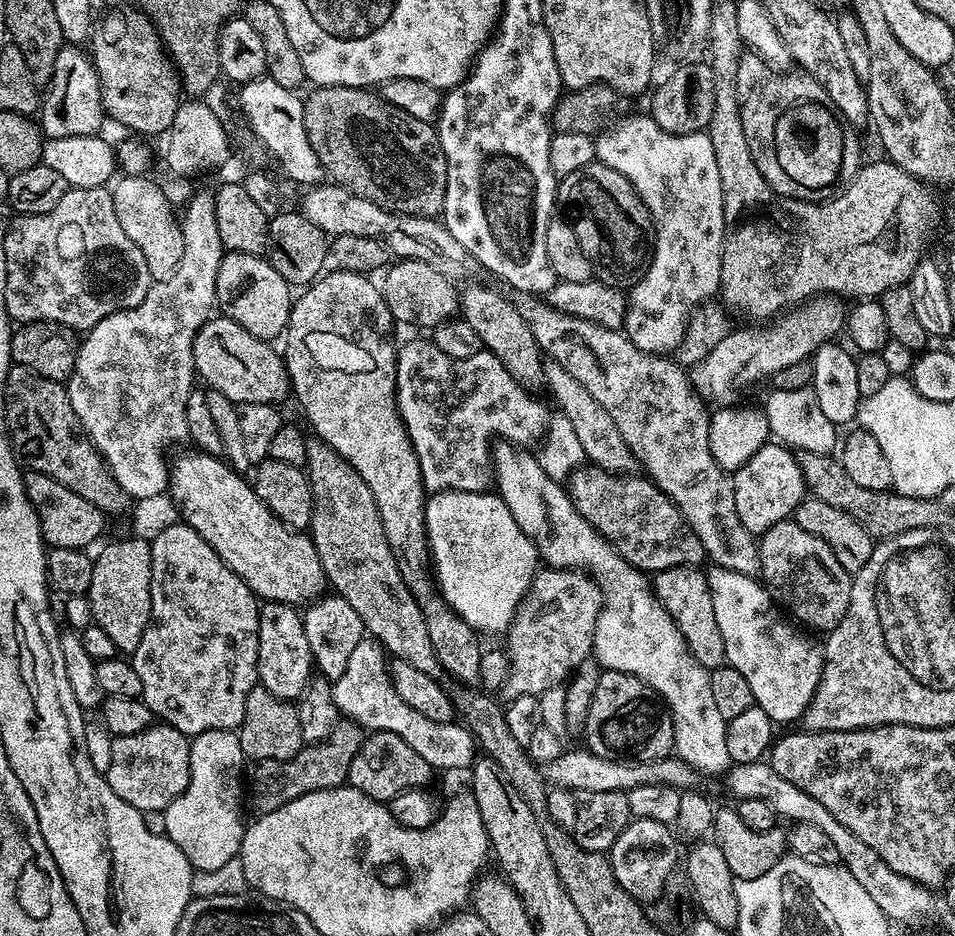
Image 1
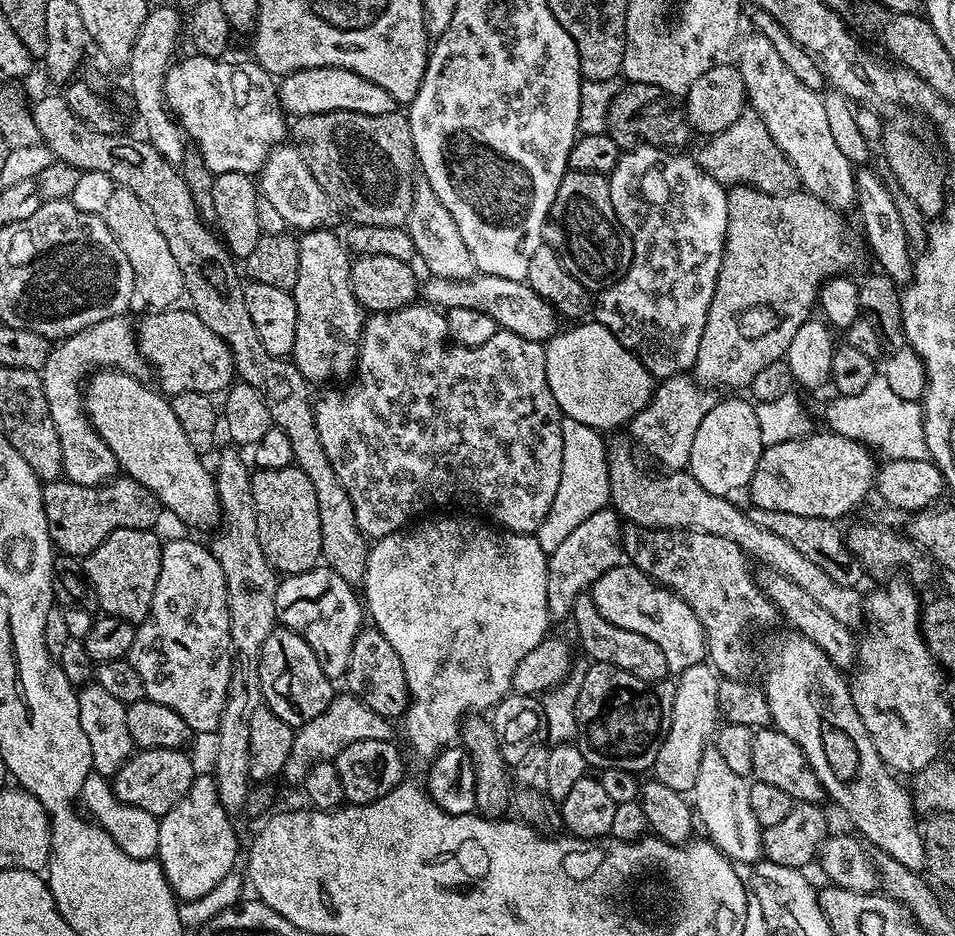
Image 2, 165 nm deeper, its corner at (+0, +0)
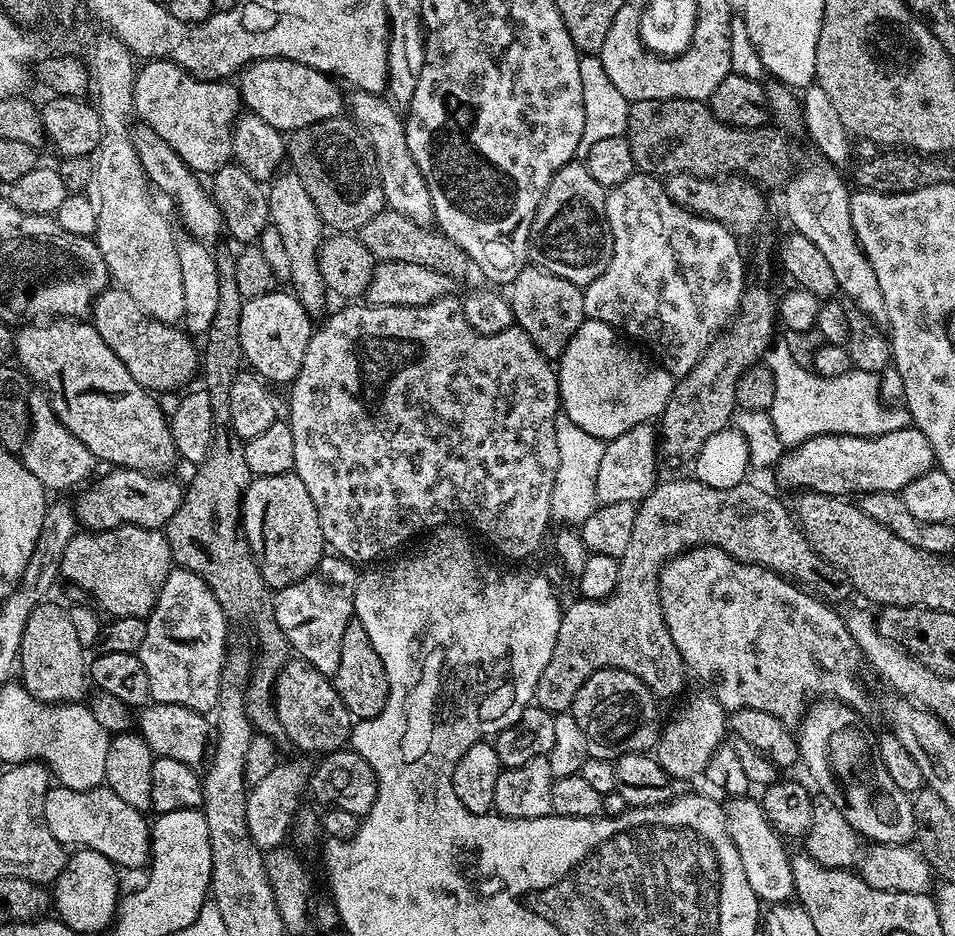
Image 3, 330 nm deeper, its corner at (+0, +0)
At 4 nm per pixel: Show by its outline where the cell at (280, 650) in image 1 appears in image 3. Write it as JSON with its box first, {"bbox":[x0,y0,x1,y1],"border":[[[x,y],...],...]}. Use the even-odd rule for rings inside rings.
{"bbox":[274,658,354,752],"border":[[[299,658],[289,659],[276,676],[274,693],[280,731],[304,752],[339,752],[349,743],[354,717],[346,710],[331,679]]]}

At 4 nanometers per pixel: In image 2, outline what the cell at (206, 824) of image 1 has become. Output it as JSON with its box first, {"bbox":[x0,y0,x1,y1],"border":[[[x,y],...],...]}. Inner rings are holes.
{"bbox":[158,774,236,901],"border":[[[200,774],[192,781],[187,794],[165,816],[159,817],[158,863],[164,870],[168,885],[181,901],[202,898],[202,894],[208,894],[235,869],[232,867],[236,864],[236,828],[228,816],[231,816],[229,809],[222,806],[215,779],[211,775]]]}

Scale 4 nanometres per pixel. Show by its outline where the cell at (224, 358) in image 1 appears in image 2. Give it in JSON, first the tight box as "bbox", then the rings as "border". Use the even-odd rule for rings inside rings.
{"bbox":[138,306,237,396],"border":[[[173,306],[167,310],[152,310],[138,324],[140,352],[160,379],[159,387],[170,396],[178,393],[206,393],[214,396],[227,391],[237,379],[230,346],[187,307]]]}

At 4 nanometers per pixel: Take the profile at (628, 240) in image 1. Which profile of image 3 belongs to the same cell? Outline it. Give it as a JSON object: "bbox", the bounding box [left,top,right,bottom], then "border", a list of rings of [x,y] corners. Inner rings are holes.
{"bbox":[528,162,612,286],"border":[[[582,162],[559,168],[544,191],[532,223],[528,239],[531,263],[581,286],[594,282],[612,260],[612,232],[606,218],[607,197],[606,189],[594,182],[590,170]]]}

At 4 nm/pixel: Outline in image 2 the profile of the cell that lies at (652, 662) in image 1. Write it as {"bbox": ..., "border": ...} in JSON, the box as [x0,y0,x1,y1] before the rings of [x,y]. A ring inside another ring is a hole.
{"bbox":[691,746,762,864],"border":[[[708,746],[699,763],[697,784],[691,791],[694,799],[694,812],[704,823],[707,839],[719,852],[724,853],[736,864],[754,864],[762,856],[762,829],[754,810],[750,810],[749,781],[743,776],[734,774],[730,766],[718,754],[714,746]]]}

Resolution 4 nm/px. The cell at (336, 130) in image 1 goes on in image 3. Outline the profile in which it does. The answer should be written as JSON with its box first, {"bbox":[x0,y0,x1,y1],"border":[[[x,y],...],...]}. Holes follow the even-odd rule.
{"bbox":[286,119,385,233],"border":[[[351,119],[319,120],[293,131],[286,140],[286,156],[291,171],[302,178],[306,194],[310,194],[314,206],[318,206],[318,214],[333,233],[359,233],[370,218],[385,211],[376,155],[370,142]]]}

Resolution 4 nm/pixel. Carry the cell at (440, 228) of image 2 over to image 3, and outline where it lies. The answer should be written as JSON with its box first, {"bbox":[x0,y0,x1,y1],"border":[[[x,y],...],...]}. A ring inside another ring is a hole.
{"bbox":[346,90,434,225],"border":[[[359,90],[352,94],[347,97],[346,104],[350,112],[352,108],[351,119],[370,142],[376,155],[385,205],[414,222],[431,225],[434,220],[434,202],[430,198],[430,186],[426,186],[426,178],[422,178],[422,170],[418,170],[418,162],[414,162],[414,154],[410,154],[410,146],[406,146],[405,117],[401,113],[399,116],[396,113],[397,105],[383,95]]]}

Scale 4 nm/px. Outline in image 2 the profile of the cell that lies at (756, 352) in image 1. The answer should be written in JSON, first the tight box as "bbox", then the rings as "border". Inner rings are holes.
{"bbox":[630,374,717,469],"border":[[[681,374],[672,376],[668,380],[660,380],[655,385],[652,399],[648,401],[647,406],[630,422],[631,439],[639,447],[641,444],[658,463],[664,464],[660,466],[665,469],[687,469],[695,431],[717,401],[717,397],[709,389],[697,383],[691,375]]]}

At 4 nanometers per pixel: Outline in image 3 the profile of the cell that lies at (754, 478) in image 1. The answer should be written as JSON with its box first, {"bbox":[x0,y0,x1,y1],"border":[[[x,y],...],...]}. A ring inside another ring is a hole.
{"bbox":[774,426,936,498],"border":[[[909,426],[881,436],[815,436],[785,451],[784,457],[776,463],[774,475],[786,487],[796,488],[795,490],[841,498],[859,498],[866,492],[903,493],[905,486],[914,482],[914,478],[933,471],[935,464],[936,455],[926,434],[922,434],[915,426]]]}

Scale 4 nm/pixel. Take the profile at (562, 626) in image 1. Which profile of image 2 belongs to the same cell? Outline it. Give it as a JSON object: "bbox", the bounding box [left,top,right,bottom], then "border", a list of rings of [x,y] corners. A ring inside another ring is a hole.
{"bbox":[546,507,622,617],"border":[[[607,507],[590,514],[590,518],[586,518],[586,522],[581,522],[558,545],[558,550],[554,550],[548,557],[546,594],[548,595],[549,617],[571,617],[575,599],[579,595],[587,593],[595,580],[602,578],[602,574],[606,574],[606,570],[621,563],[621,560],[622,517],[620,513]]]}

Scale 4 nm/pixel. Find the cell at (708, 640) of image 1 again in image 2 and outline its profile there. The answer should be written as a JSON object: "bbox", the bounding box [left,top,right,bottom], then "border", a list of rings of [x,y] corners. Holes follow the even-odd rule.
{"bbox":[590,562,708,674],"border":[[[631,562],[614,565],[602,578],[592,583],[590,589],[594,606],[607,621],[624,630],[634,631],[650,638],[666,654],[666,666],[669,673],[679,674],[690,666],[705,663],[708,655],[706,634],[702,622],[686,606],[684,599],[669,588],[663,588],[656,581]]]}

